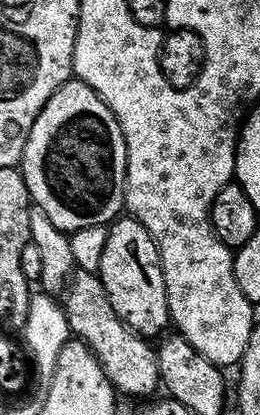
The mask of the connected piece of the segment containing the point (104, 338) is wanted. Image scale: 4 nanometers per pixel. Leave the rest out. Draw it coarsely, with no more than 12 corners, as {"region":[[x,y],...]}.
{"region":[[73,270],[69,332],[121,396],[161,386],[156,347],[120,320],[99,274]]}

